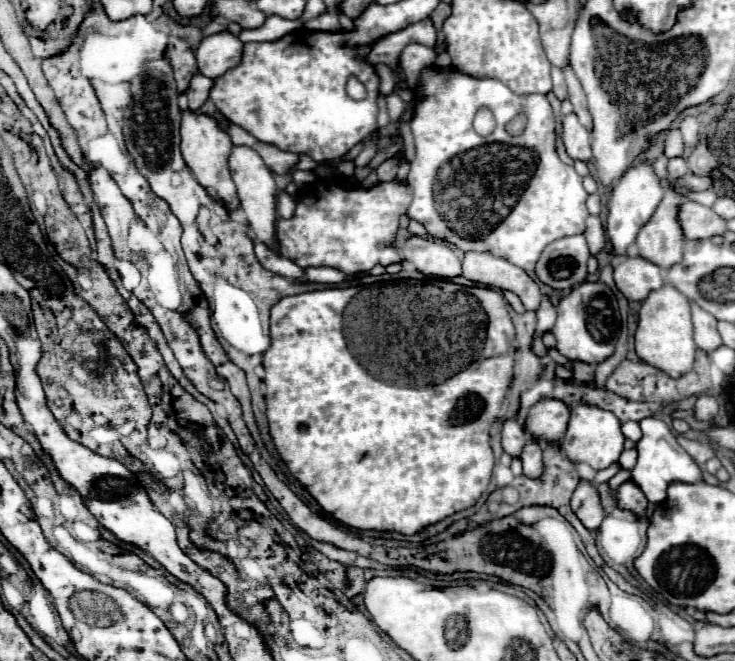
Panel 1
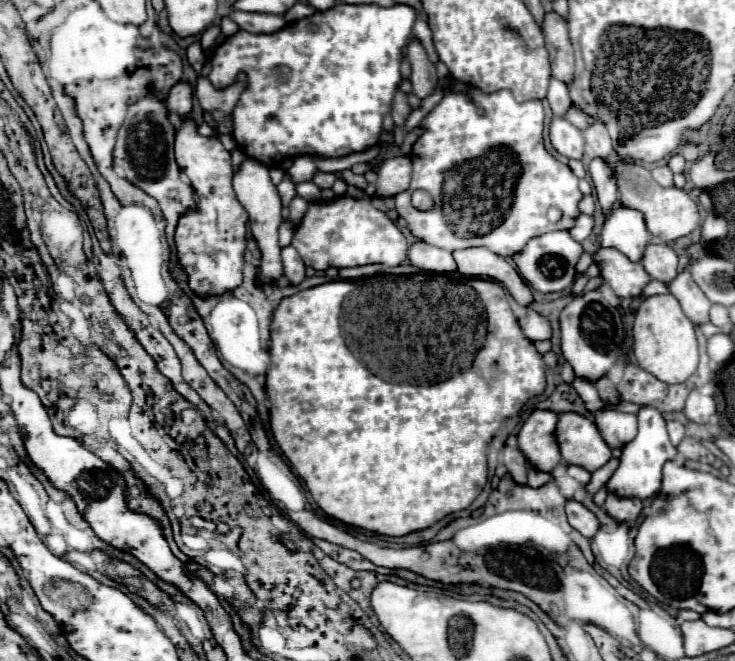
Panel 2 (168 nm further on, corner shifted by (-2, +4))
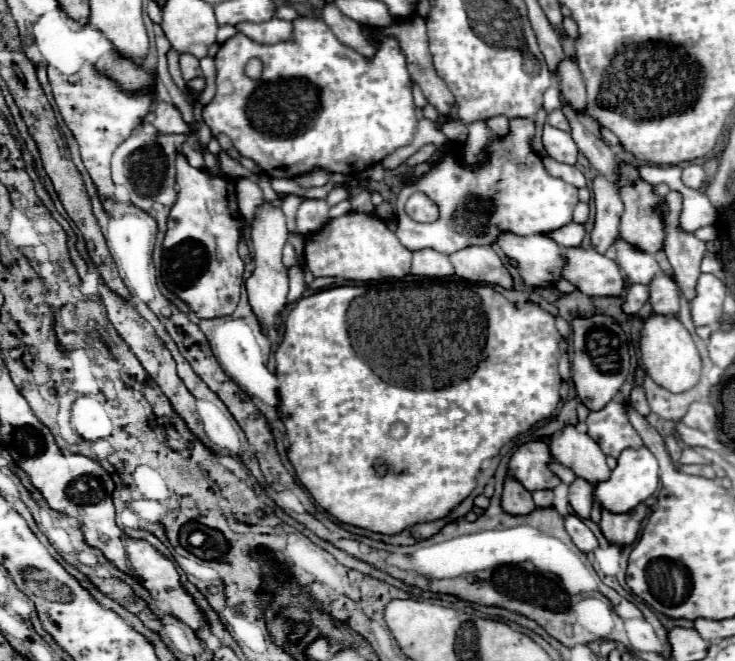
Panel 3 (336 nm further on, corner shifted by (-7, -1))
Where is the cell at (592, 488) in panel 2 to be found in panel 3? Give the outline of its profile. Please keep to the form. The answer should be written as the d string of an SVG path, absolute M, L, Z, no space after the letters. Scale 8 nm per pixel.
M577 478L571 484L569 502L571 502L571 506L579 518L589 518L589 512L591 512L593 500L595 500L593 490L595 490L595 486L591 482L585 482L583 478Z

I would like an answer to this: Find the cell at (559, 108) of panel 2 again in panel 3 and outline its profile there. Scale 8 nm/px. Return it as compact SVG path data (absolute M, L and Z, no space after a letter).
M561 108L549 112L547 122L549 122L551 126L555 126L555 128L561 128L561 130L567 130L567 132L569 132L569 122L567 122L567 118L565 118L565 114L563 114Z

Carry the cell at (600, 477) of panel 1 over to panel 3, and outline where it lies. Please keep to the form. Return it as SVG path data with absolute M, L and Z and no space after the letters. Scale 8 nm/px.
M551 462L551 466L549 466L563 482L567 482L567 484L571 484L571 482L575 482L575 474L573 474L573 470L571 468L567 468L567 466L563 466L563 464L559 464L559 462Z

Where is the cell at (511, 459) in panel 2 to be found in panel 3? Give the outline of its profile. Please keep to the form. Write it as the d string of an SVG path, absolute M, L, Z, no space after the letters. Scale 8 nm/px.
M509 476L507 482L505 482L501 506L509 514L529 514L535 508L531 492L513 476Z

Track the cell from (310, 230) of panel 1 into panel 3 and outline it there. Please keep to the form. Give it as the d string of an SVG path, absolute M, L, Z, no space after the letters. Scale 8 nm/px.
M348 212L333 218L319 232L305 240L305 266L319 276L339 276L347 280L403 278L411 268L411 250L401 246L397 234L374 214Z

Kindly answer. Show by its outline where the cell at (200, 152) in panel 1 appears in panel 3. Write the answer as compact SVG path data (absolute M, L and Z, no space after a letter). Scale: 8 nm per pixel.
M179 152L177 154L177 186L179 186L179 196L171 208L169 222L167 222L167 234L163 240L165 252L163 252L161 278L163 278L165 286L171 292L175 292L183 302L187 302L199 318L227 316L235 310L235 306L239 302L241 286L243 286L243 266L245 266L237 254L237 242L241 240L245 222L239 212L235 184L221 174L213 174L205 168L191 166L187 156Z

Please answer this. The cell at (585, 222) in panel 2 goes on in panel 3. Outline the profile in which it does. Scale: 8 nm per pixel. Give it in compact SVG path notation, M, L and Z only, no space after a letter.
M571 222L571 224L563 226L561 230L549 232L547 236L553 238L555 242L559 242L559 246L565 246L565 248L581 246L581 242L585 238L585 226L583 224L577 224L577 222Z

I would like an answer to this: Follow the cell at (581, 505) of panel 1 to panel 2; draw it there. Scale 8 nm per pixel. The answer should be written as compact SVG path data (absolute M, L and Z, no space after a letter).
M568 501L566 503L566 515L568 515L568 523L576 529L576 531L580 531L584 537L588 537L588 539L592 539L594 535L596 535L596 531L598 531L598 519L584 507L584 505L580 505L578 501Z

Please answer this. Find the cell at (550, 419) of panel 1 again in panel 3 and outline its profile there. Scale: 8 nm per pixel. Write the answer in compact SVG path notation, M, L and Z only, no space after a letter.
M537 438L517 448L509 462L509 472L527 488L555 488L561 480L549 470L553 456L549 454L549 438Z

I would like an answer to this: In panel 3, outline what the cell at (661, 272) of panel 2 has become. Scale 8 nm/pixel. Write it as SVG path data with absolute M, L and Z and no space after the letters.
M659 272L657 278L653 278L653 282L649 284L651 288L651 306L655 314L665 314L665 316L673 316L679 312L679 286L677 282Z

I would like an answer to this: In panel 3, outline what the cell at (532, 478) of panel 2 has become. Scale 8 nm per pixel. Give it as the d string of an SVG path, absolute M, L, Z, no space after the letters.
M535 490L533 492L533 502L535 506L553 506L553 492L551 490Z

